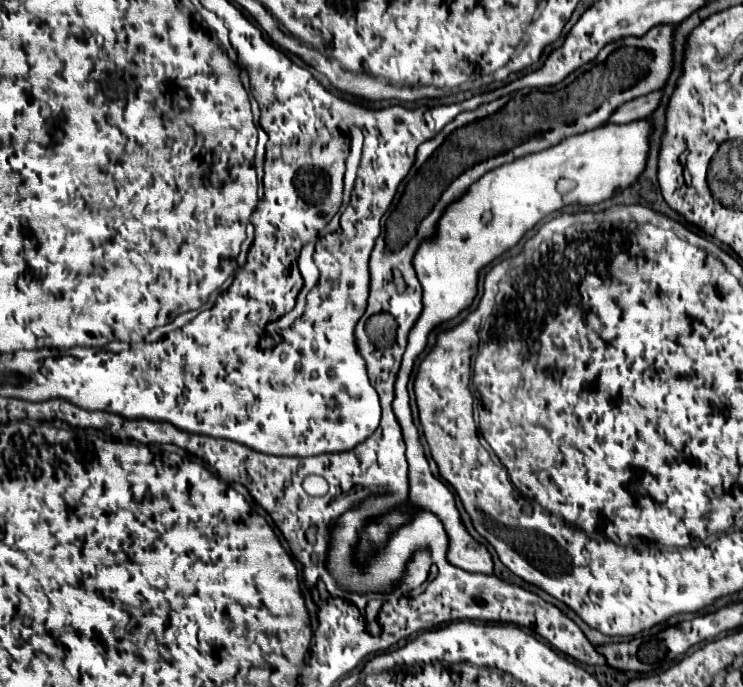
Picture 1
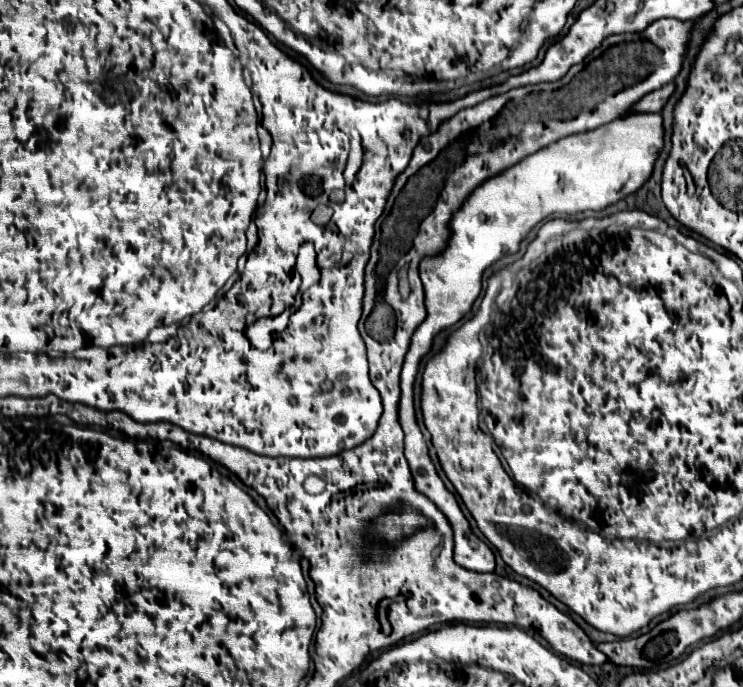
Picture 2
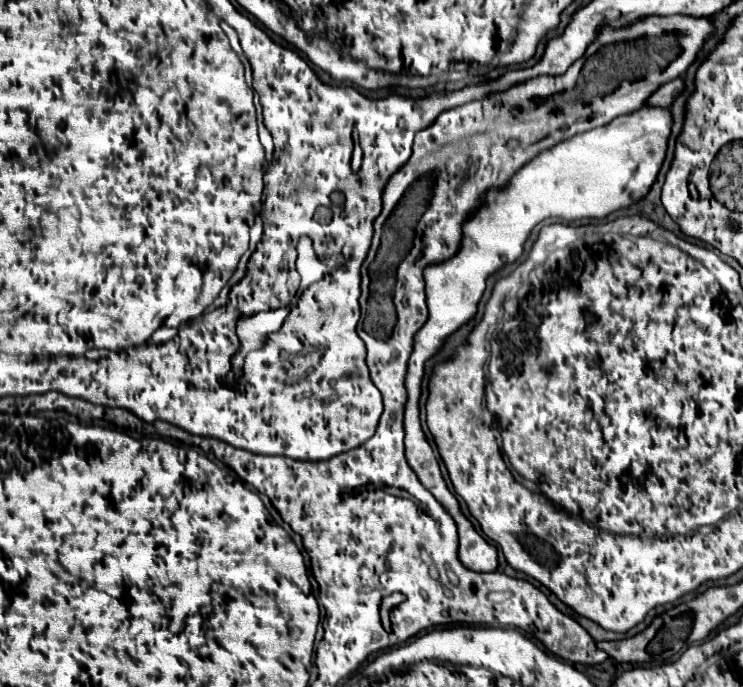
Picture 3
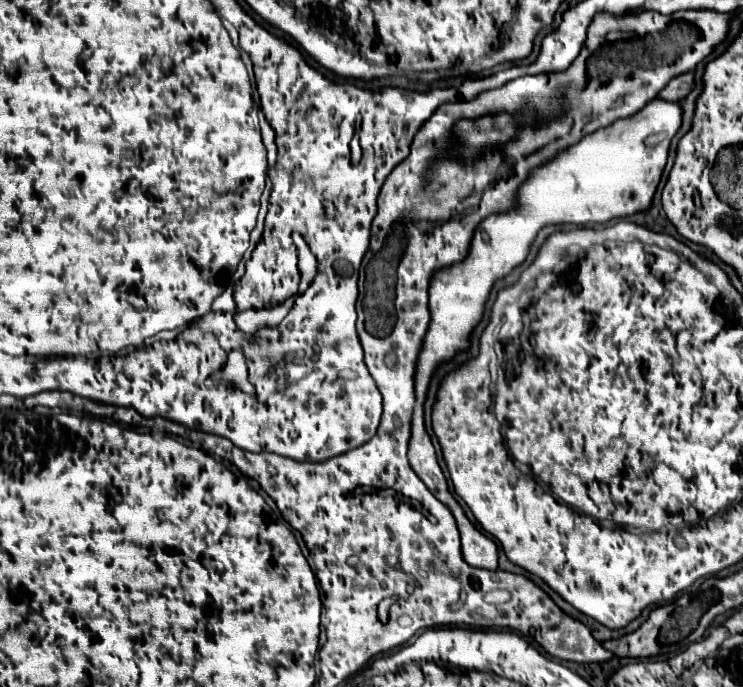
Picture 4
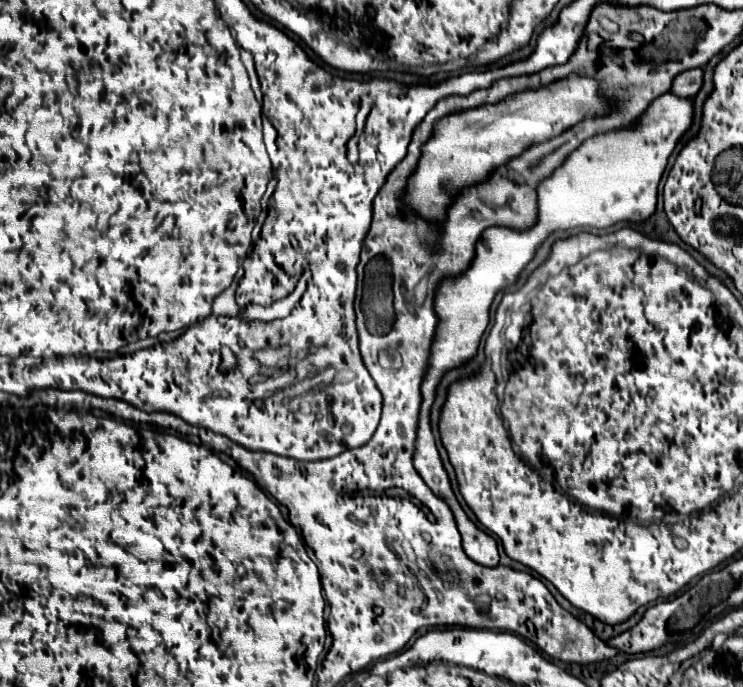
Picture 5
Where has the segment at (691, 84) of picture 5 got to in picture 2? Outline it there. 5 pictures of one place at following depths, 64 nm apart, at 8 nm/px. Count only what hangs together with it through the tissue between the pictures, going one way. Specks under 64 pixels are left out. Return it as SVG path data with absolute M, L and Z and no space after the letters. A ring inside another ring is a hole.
M666 84L664 88L646 94L646 96L632 108L632 112L660 112L660 110L664 108L664 104L668 102L668 98L672 96L674 90L676 90L676 84Z

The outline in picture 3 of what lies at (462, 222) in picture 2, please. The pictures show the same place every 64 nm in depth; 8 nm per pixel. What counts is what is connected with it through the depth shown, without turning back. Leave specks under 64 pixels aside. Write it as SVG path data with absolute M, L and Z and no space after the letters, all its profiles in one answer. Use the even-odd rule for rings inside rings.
M644 106L632 114L618 116L602 128L594 128L592 132L568 138L558 146L538 154L520 172L516 172L516 176L506 188L502 188L502 192L488 192L484 208L480 208L476 216L472 216L464 224L464 238L458 254L442 264L428 266L424 270L426 304L430 316L428 322L416 334L414 352L408 360L408 402L404 412L406 460L420 478L420 482L452 514L460 536L458 558L470 570L494 572L498 568L498 550L492 542L484 540L474 530L472 522L462 514L458 500L448 490L442 478L440 466L434 458L434 450L428 444L426 434L422 432L418 402L424 378L424 364L434 354L438 354L438 350L454 332L458 332L476 316L478 302L486 290L488 276L504 268L504 264L512 264L522 256L524 244L536 224L546 218L560 218L566 222L584 218L602 220L610 212L628 208L644 200L664 164L668 138L672 134L672 122L674 120L670 108Z

